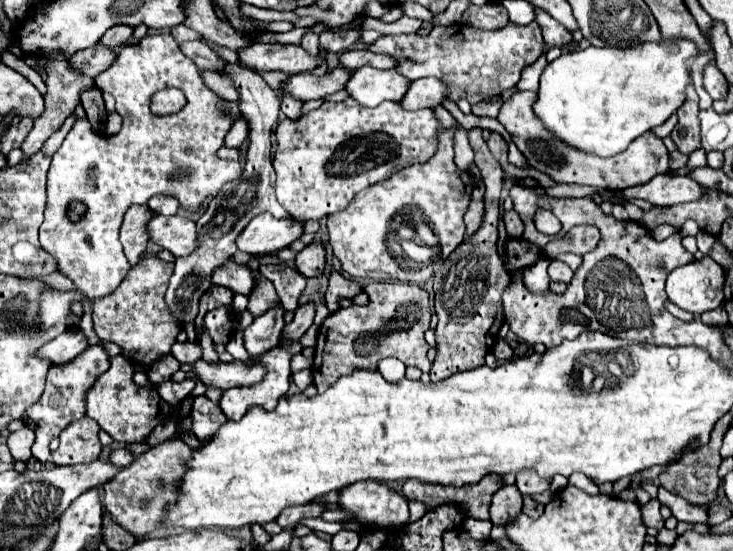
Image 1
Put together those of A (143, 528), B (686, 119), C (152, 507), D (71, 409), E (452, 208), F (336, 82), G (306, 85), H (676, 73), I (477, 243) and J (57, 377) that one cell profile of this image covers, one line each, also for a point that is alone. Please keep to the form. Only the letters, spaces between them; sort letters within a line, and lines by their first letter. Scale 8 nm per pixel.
A C
B
D J
E
F G
H
I

